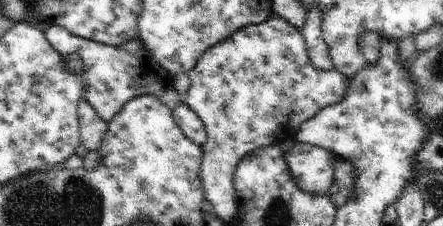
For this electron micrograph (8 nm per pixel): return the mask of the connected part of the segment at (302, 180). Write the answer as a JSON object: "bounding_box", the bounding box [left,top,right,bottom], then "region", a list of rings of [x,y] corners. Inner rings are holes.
{"bounding_box":[284,142,335,196],"region":[[[295,142],[292,149],[284,153],[288,170],[296,186],[304,192],[320,196],[332,196],[329,188],[335,182],[335,153],[310,143]]]}

